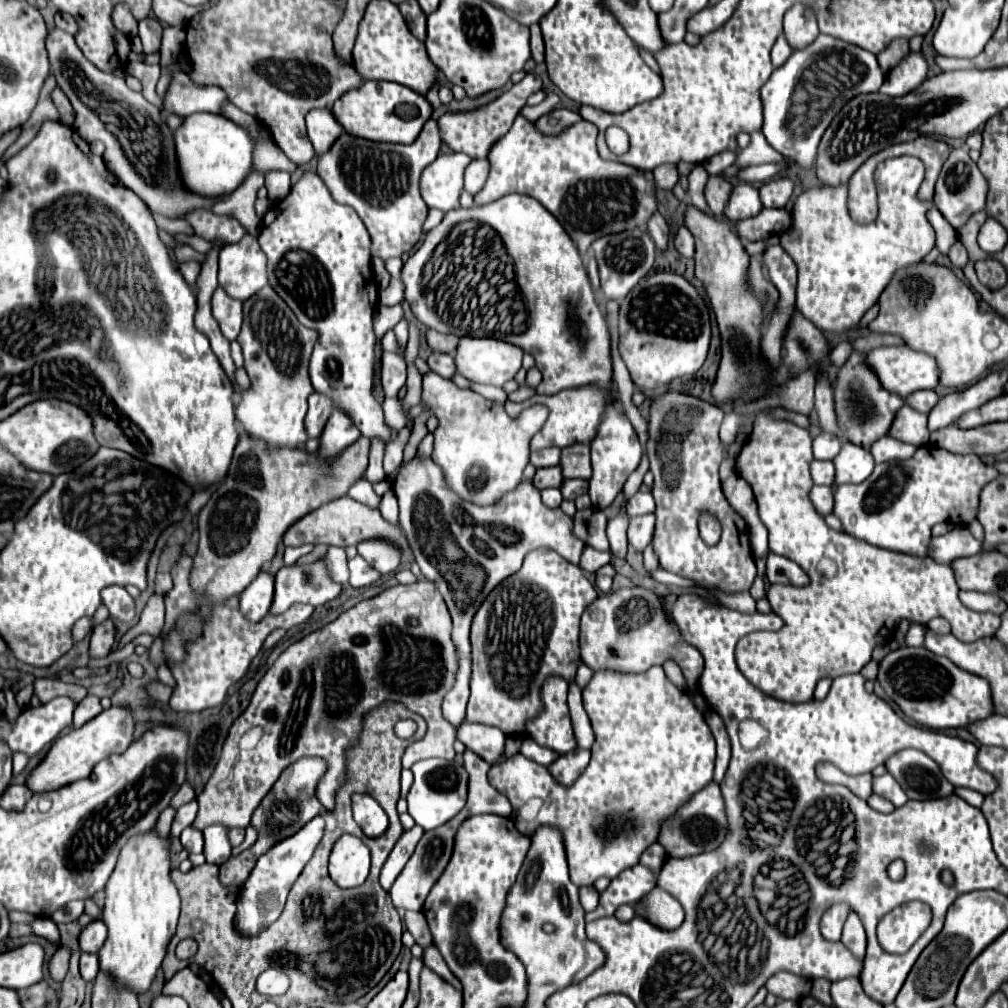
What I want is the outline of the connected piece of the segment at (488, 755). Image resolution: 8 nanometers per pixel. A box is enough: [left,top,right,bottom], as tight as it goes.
[458,720,506,764]

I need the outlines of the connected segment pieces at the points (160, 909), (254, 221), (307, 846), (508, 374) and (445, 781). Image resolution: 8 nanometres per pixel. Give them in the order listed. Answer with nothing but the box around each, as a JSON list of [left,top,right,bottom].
[[100,830,180,996],[212,172,264,238],[236,812,326,936],[454,336,524,386],[408,758,468,830]]

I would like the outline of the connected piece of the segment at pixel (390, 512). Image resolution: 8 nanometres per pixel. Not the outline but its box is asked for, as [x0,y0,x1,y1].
[380,490,398,524]

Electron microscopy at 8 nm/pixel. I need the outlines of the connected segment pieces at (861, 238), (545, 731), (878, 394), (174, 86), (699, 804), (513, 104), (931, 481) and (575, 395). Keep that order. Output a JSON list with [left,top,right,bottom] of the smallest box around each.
[[780,156,934,332],[526,676,576,754],[834,352,904,448],[164,72,226,116],[658,782,728,858],[438,74,542,158],[832,444,998,556],[506,388,608,452]]

